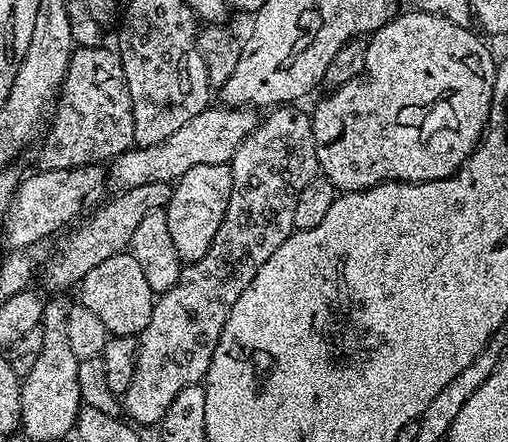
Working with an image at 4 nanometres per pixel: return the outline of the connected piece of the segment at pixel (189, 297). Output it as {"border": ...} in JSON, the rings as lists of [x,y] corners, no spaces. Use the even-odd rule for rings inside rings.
{"border":[[[289,103],[274,108],[268,114],[270,117],[266,121],[264,118],[253,133],[247,135],[239,151],[235,151],[229,165],[233,182],[227,215],[223,215],[223,223],[219,223],[219,231],[215,231],[215,239],[211,239],[207,255],[198,261],[188,262],[177,282],[154,300],[151,323],[147,323],[139,335],[135,375],[131,378],[131,387],[127,387],[123,395],[124,416],[134,426],[160,426],[167,415],[167,407],[171,407],[171,399],[175,399],[183,387],[204,382],[219,343],[219,335],[223,335],[223,323],[227,323],[227,315],[231,315],[235,299],[247,291],[259,267],[263,267],[263,263],[267,263],[267,259],[271,259],[271,255],[275,255],[275,251],[279,251],[281,244],[295,231],[295,203],[299,200],[299,191],[303,191],[303,187],[307,187],[307,183],[311,183],[311,179],[319,173],[315,159],[313,118],[306,110],[304,113],[297,108],[301,107]]]}

